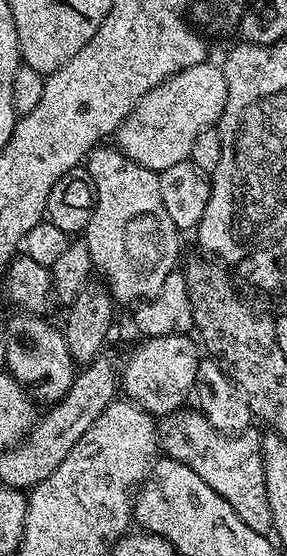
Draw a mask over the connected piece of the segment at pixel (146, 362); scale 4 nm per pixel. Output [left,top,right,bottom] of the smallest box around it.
[121,334,201,418]

